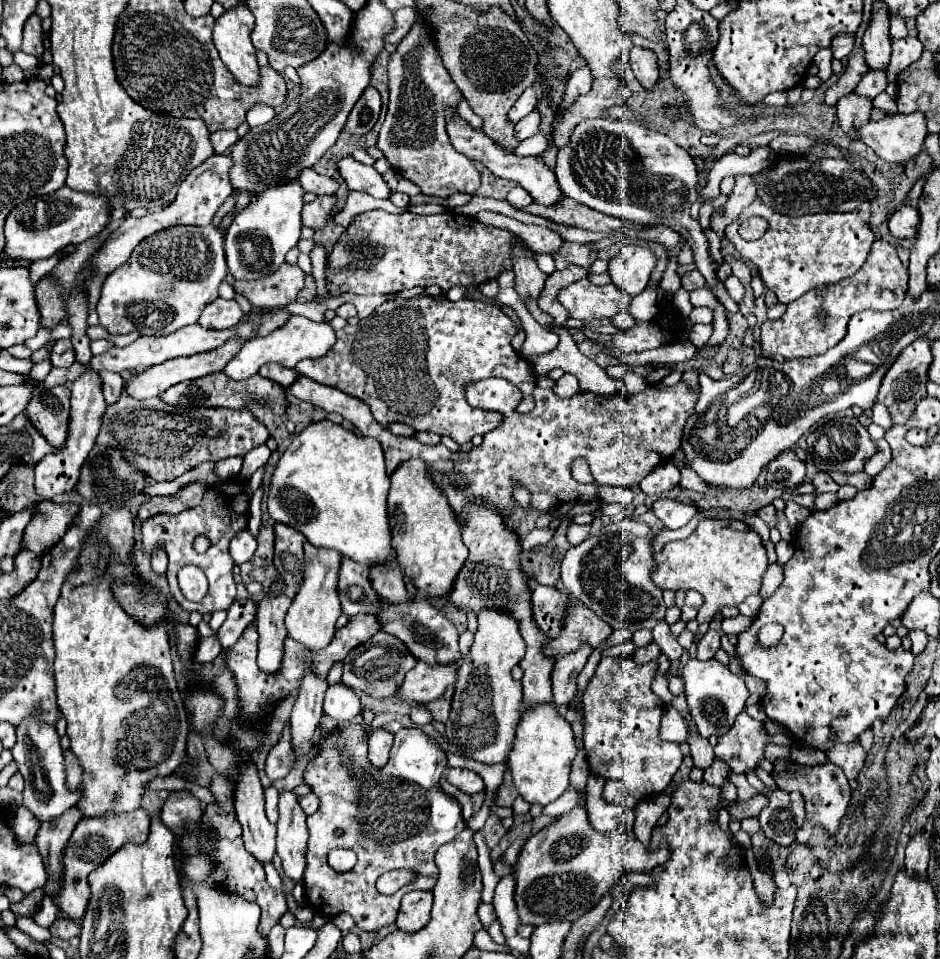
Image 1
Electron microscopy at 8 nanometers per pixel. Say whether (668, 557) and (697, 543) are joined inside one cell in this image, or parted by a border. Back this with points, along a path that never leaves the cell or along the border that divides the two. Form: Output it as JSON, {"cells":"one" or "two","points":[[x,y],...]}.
{"cells":"one","points":[[683,554]]}

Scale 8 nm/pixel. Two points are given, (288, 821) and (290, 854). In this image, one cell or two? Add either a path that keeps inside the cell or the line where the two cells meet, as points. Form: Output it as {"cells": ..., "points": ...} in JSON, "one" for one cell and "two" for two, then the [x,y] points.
{"cells":"one","points":[[283,834]]}

